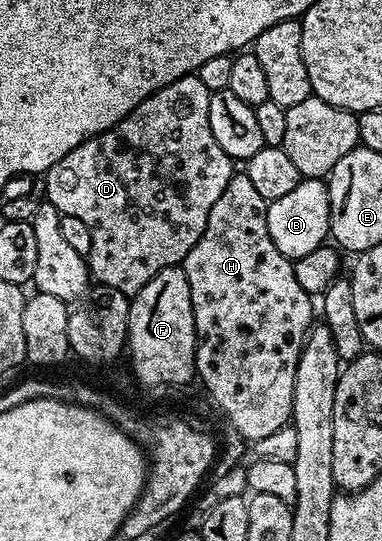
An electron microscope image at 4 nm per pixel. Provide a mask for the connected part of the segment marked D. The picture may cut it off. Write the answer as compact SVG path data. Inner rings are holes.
M196 73L183 76L163 88L159 88L143 104L139 104L119 124L115 124L106 134L96 134L94 138L88 138L79 148L67 152L63 160L56 162L51 169L45 171L43 177L45 180L45 196L53 207L62 215L75 216L76 219L83 220L87 224L87 229L91 234L91 248L87 257L89 263L89 273L100 285L110 286L119 292L127 295L135 295L145 287L148 282L163 268L168 266L181 266L185 261L187 252L195 248L195 244L203 236L207 228L207 216L211 216L211 208L215 208L215 200L223 196L223 188L233 178L235 173L235 162L219 148L219 143L211 132L211 112L209 111L209 95L211 91L203 84L203 80L197 78Z

